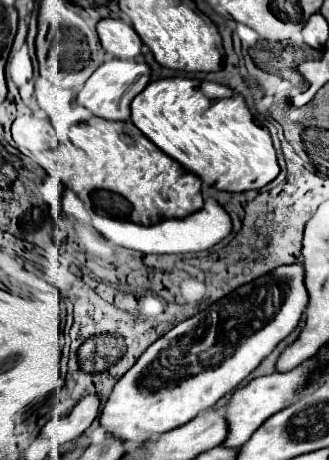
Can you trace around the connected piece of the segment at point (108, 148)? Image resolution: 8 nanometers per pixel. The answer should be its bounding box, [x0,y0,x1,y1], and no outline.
[59,117,203,225]

